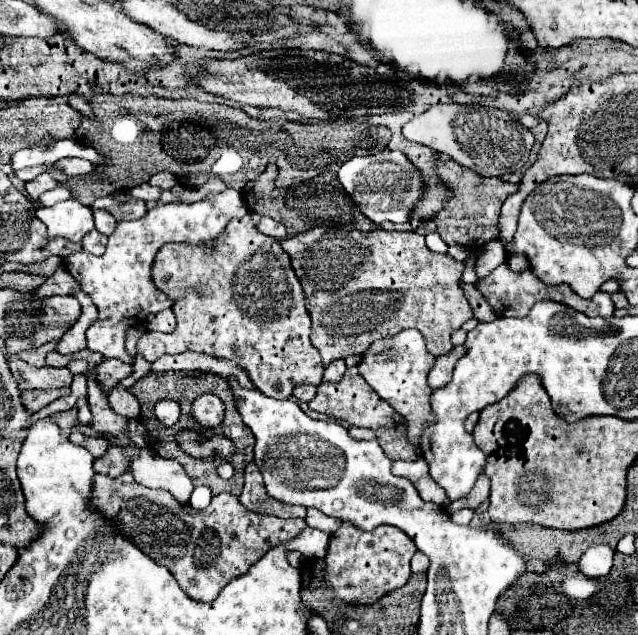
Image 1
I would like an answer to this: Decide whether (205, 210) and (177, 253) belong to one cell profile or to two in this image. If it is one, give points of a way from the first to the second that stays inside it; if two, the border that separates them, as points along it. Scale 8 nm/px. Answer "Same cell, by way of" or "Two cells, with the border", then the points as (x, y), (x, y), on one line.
Two cells, with the border (172, 309), (175, 300), (167, 296), (153, 280), (152, 267), (159, 250), (168, 243), (185, 243), (198, 247), (208, 246), (220, 237), (224, 231)

